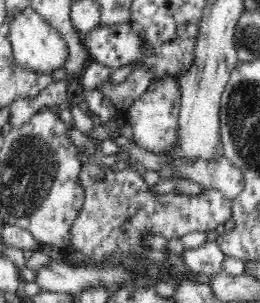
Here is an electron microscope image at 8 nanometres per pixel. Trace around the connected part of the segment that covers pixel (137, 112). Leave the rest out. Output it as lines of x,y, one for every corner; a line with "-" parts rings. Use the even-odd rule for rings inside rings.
164,75
160,79
154,79
151,85
148,85
146,93
134,101
134,105
130,107
130,111
125,116
126,121
132,127
132,141
144,151
154,154
167,154
177,142
180,106
181,88
178,77

